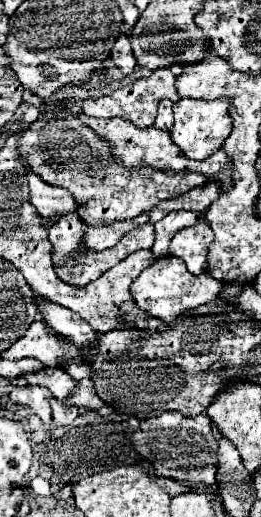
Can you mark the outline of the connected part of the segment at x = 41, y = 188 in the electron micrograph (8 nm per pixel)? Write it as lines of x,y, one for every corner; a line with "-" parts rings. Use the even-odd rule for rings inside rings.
28,171
28,181
30,181
30,201
42,217
52,219
76,211
76,203
70,191
44,183
32,171

